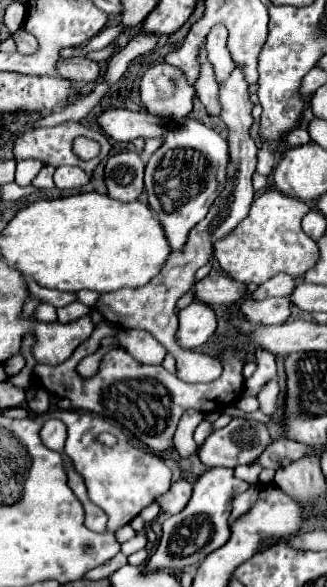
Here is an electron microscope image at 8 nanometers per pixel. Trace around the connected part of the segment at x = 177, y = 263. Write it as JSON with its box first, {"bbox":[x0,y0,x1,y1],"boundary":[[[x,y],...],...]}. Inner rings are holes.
{"bbox":[97,65,257,383],"boundary":[[[235,65],[229,79],[225,79],[225,83],[219,83],[219,103],[221,103],[219,119],[227,125],[227,131],[229,131],[229,137],[227,137],[229,165],[227,165],[227,181],[225,181],[223,189],[219,191],[217,199],[213,201],[213,205],[209,207],[205,219],[199,221],[189,231],[189,239],[187,239],[185,249],[169,255],[169,259],[165,261],[165,267],[161,269],[161,275],[157,275],[157,279],[151,279],[145,287],[103,293],[99,303],[97,303],[99,313],[109,323],[123,327],[123,329],[149,331],[161,345],[165,345],[167,351],[177,359],[177,375],[181,379],[185,379],[187,383],[215,381],[221,377],[223,367],[215,357],[209,357],[209,355],[199,353],[199,351],[185,351],[185,349],[177,347],[177,341],[175,341],[175,331],[177,331],[175,303],[181,295],[185,295],[193,287],[193,283],[195,283],[193,273],[197,273],[197,269],[203,267],[205,263],[209,263],[209,259],[213,257],[213,243],[217,243],[219,239],[225,239],[225,235],[229,235],[229,231],[233,231],[233,227],[237,227],[237,223],[241,223],[247,217],[251,203],[253,203],[253,197],[255,197],[251,177],[253,177],[255,165],[257,165],[257,157],[255,157],[257,145],[249,135],[249,129],[253,125],[253,117],[251,117],[253,103],[249,99],[249,83],[245,81],[241,65]]]}

